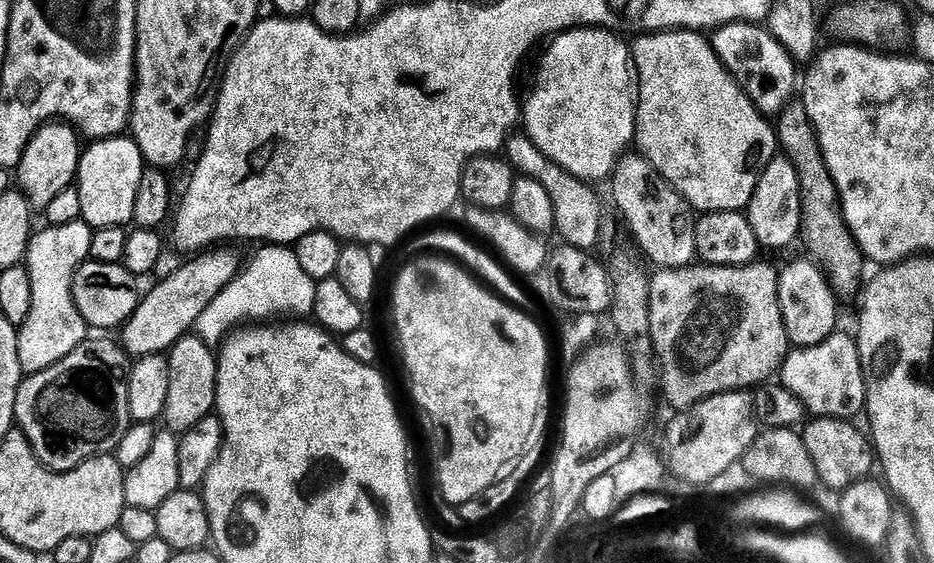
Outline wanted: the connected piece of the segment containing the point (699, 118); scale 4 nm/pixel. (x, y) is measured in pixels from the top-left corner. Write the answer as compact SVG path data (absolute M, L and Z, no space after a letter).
M665 30L651 34L640 34L635 37L636 45L630 48L630 64L634 69L634 80L638 85L638 95L635 97L636 105L636 138L635 143L640 144L639 151L645 156L656 172L666 180L670 186L688 204L689 209L697 213L706 212L744 212L748 203L752 201L754 190L760 181L760 175L766 170L766 166L778 154L778 132L772 128L769 121L752 105L752 99L745 94L741 81L733 76L724 63L718 58L716 51L712 49L711 43L704 40L699 31L696 30Z

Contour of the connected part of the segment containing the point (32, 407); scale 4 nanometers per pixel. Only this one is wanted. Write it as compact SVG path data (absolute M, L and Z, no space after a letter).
M89 338L54 366L31 373L21 383L20 393L16 396L16 424L27 436L44 467L51 472L69 472L95 456L115 453L134 423L128 401L129 368L130 357L117 341L115 344L112 340Z

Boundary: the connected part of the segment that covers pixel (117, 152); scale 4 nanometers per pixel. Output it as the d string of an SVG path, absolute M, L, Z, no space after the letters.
M109 138L89 143L80 157L78 173L84 223L91 224L93 229L127 225L135 214L135 200L145 167L140 147L131 138Z

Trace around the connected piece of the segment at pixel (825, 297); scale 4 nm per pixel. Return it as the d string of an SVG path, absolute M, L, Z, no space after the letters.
M808 258L796 260L780 272L780 309L786 326L789 345L809 348L826 342L837 331L836 307L838 301L820 268Z

